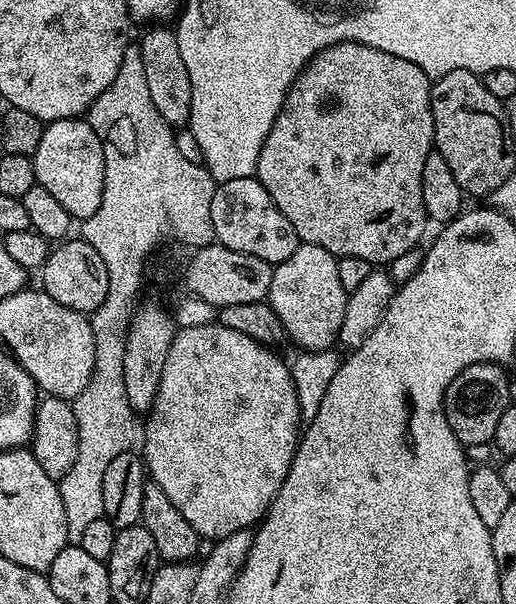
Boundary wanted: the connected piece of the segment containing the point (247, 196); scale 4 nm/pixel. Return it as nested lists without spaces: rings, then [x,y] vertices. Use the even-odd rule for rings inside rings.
[[[256,178],[235,179],[217,186],[214,201],[210,201],[210,218],[214,221],[215,242],[238,253],[250,253],[273,265],[286,261],[290,253],[300,246],[300,238],[294,233],[294,225],[282,217],[282,209],[274,205],[270,193]]]

